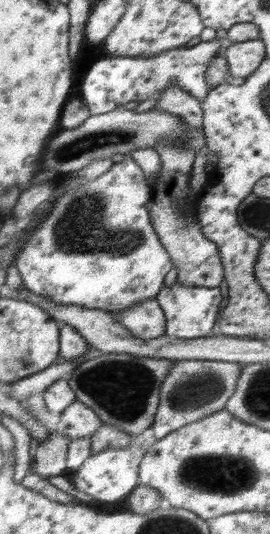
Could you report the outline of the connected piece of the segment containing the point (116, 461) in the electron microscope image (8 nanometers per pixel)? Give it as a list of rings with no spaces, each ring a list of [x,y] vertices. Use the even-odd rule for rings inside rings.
[[[131,444],[125,449],[99,451],[97,455],[89,455],[86,461],[74,471],[73,485],[81,493],[105,503],[119,502],[127,498],[137,487],[138,471],[146,451]]]

